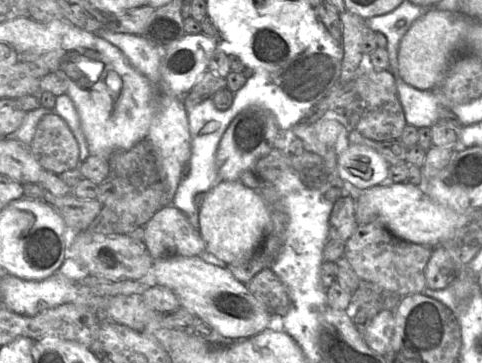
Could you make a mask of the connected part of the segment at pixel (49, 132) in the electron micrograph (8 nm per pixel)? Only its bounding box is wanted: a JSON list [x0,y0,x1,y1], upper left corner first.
[30,112,79,175]

